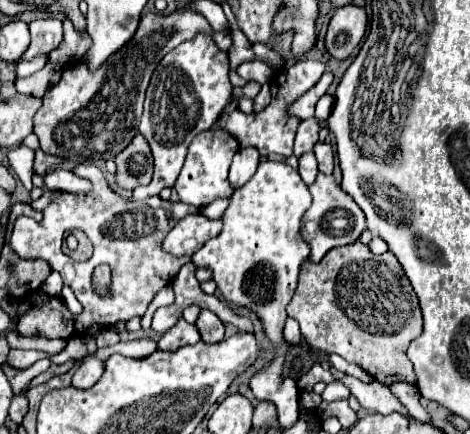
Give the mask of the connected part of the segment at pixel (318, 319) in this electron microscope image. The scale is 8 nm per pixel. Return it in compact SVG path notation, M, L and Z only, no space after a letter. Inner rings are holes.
M356 241L352 245L328 251L320 263L306 261L304 267L300 267L298 287L286 311L288 317L300 323L300 333L310 347L326 355L338 353L346 361L358 363L364 371L368 371L376 381L384 385L398 381L416 385L416 375L412 363L406 357L406 349L410 341L416 339L422 331L422 313L412 285L392 253L372 255L368 245Z

